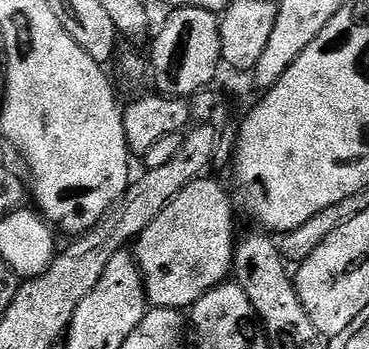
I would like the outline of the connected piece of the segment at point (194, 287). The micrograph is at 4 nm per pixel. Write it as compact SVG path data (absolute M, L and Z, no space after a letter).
M203 176L197 182L188 184L174 197L148 224L148 228L136 239L136 261L138 269L142 271L142 282L146 285L146 297L151 307L163 306L169 310L179 312L193 307L209 290L215 290L231 277L234 265L234 248L236 233L234 234L234 206L230 203L230 194L211 176Z

